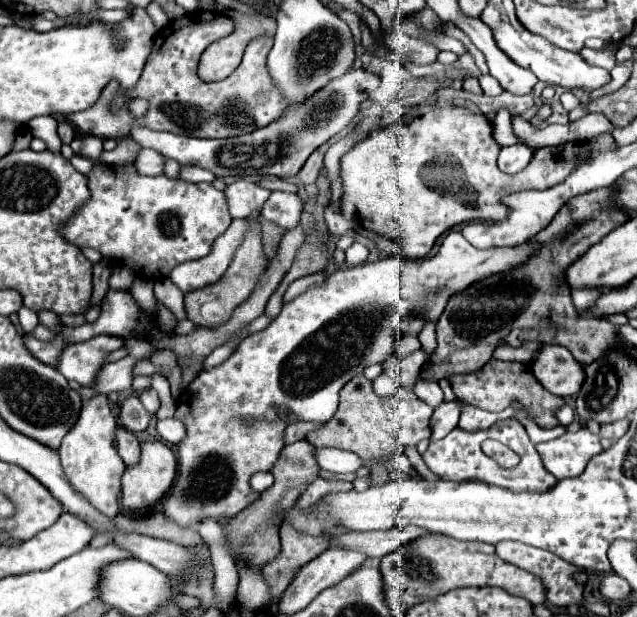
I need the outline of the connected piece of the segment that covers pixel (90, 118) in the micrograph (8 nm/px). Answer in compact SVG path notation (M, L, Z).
M117 80L109 82L97 104L93 104L91 108L83 110L83 112L73 112L73 114L61 114L65 120L69 120L73 126L77 126L83 134L93 134L93 136L101 136L101 138L123 138L125 134L129 134L133 118L129 116L129 112L111 112L109 104L113 100L113 96L119 90Z

